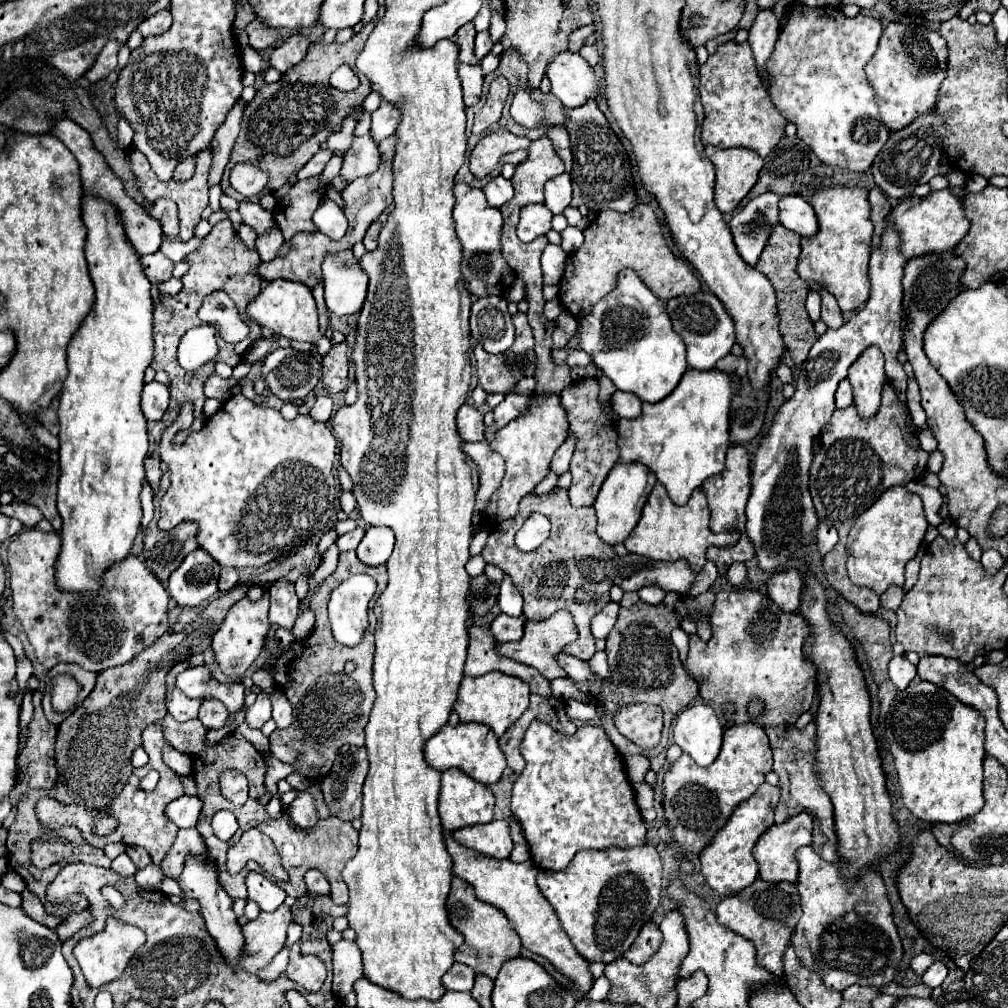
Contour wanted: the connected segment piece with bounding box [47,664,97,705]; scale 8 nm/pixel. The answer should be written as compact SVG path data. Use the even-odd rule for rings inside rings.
M57 664L55 668L51 668L47 672L47 688L51 688L51 678L57 676L57 674L71 674L77 684L79 684L79 696L77 696L77 702L81 704L95 688L95 680L97 680L97 672L89 672L89 670L83 670L79 664Z

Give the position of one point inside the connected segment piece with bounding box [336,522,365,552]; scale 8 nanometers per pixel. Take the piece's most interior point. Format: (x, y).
(350, 541)

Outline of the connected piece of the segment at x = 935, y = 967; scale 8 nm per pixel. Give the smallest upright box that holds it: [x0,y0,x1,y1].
[921,962,947,988]

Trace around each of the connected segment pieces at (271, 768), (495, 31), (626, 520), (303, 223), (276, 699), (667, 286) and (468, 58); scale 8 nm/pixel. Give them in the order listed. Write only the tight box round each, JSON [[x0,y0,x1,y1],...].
[[265,754,300,818],[488,12,506,43],[595,462,657,544],[275,176,325,242],[271,690,293,730],[559,204,701,320],[457,24,477,64]]

